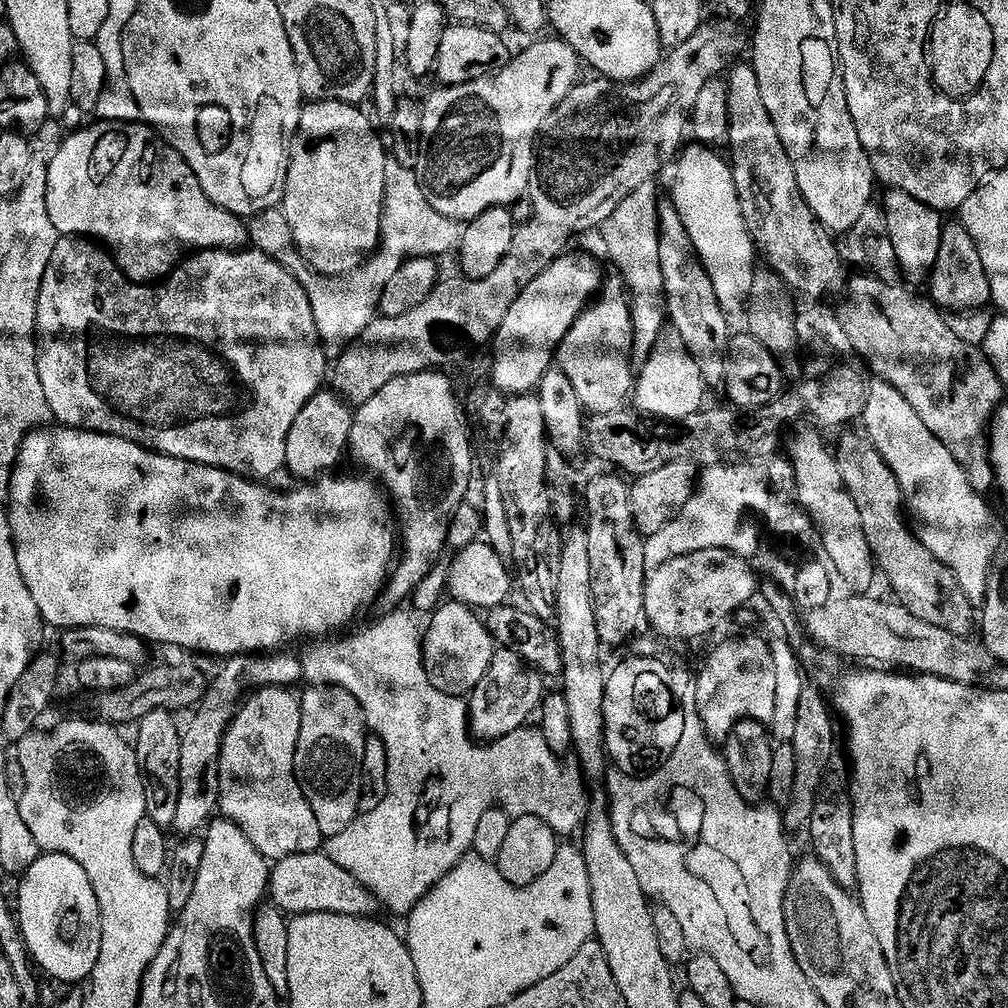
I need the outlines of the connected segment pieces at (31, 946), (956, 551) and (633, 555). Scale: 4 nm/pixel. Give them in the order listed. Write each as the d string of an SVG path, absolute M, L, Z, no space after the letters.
M49 852L38 857L23 875L20 893L14 896L14 911L20 921L20 937L28 948L32 963L41 973L53 976L64 984L76 984L79 980L87 981L94 966L98 966L98 954L102 950L102 918L94 886L90 886L90 874L66 854Z
M888 384L869 387L863 424L868 439L898 478L907 511L926 550L952 571L953 581L973 606L983 605L992 563L1005 543L1004 532L984 501L987 499L970 486L970 478L958 466L954 454L926 430L926 422L918 418L914 406L898 390Z
M612 474L616 476L596 476L588 484L588 489L583 489L582 500L588 503L588 521L586 527L588 529L588 537L590 538L590 574L592 575L592 585L594 586L594 618L598 618L598 638L601 645L616 648L619 644L627 645L645 627L644 607L646 606L646 582L648 581L649 569L646 566L646 554L644 553L645 537L641 536L634 522L634 510L632 509L632 494L629 485L624 485L625 477L620 474Z

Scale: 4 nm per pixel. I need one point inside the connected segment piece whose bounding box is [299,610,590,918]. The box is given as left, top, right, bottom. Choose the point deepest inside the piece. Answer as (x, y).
(442, 782)

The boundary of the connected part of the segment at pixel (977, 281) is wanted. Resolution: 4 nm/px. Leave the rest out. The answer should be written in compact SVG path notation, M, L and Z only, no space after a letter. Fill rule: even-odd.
M959 222L945 223L942 230L942 246L938 246L938 262L930 277L930 299L937 308L948 312L961 312L989 307L994 296L994 284L986 267L986 256L976 245L971 234ZM989 280L989 281L988 281ZM992 282L992 284L991 284Z

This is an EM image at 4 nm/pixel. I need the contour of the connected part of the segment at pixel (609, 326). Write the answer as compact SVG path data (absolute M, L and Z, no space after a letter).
M605 279L598 295L562 338L554 357L555 363L570 378L582 406L592 414L621 411L634 392L634 373L630 353L634 346L632 301L624 281Z

